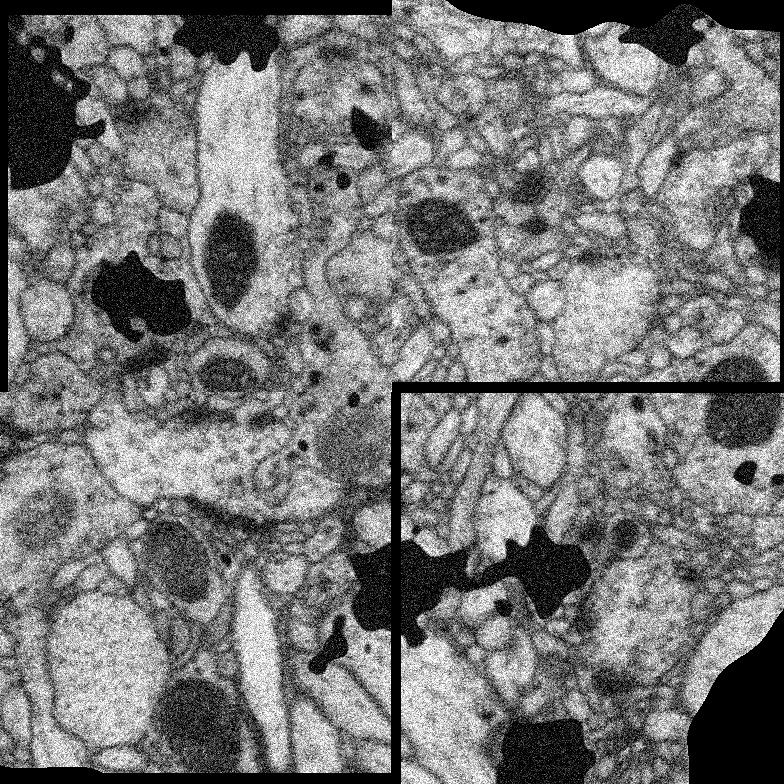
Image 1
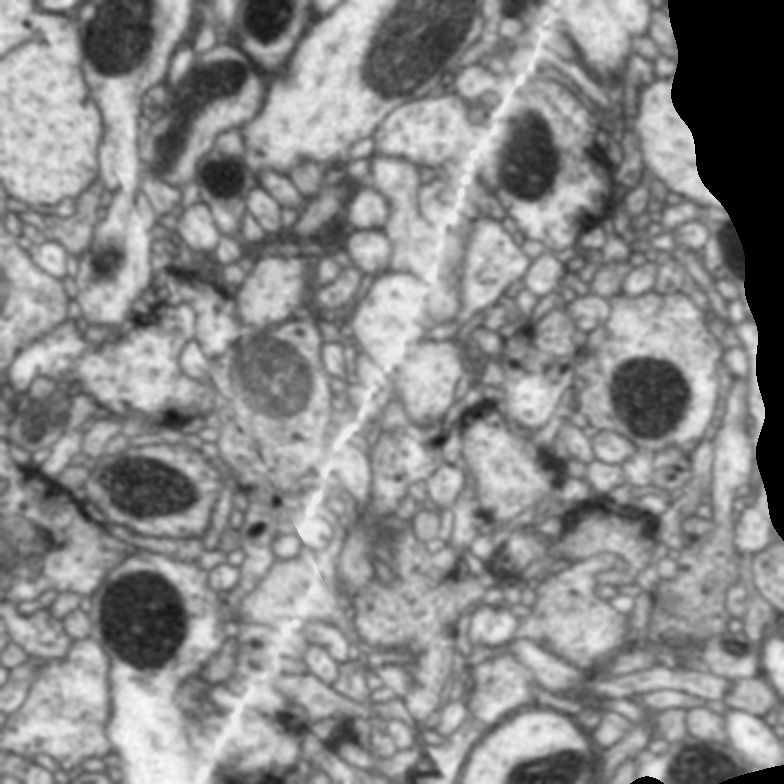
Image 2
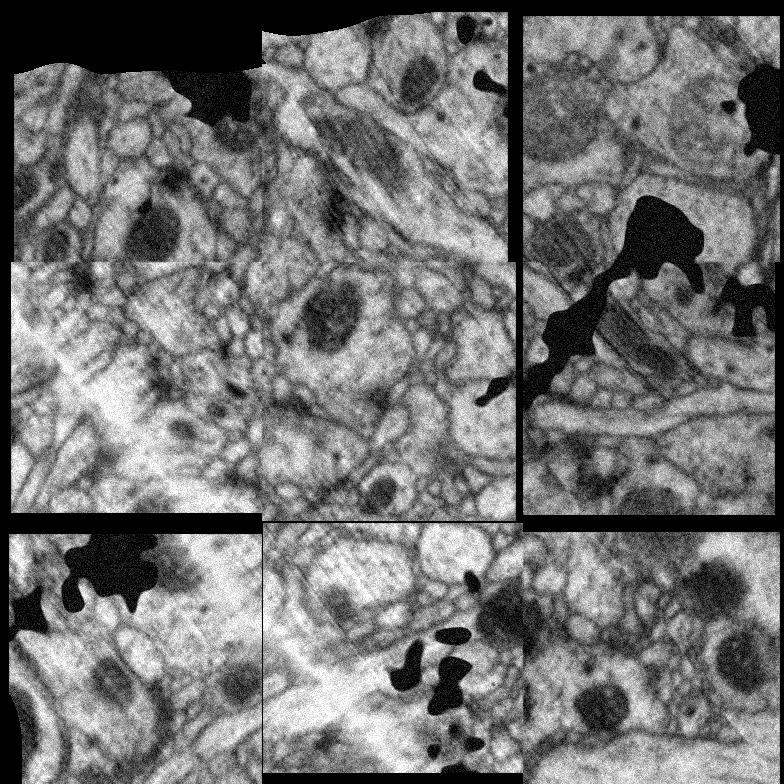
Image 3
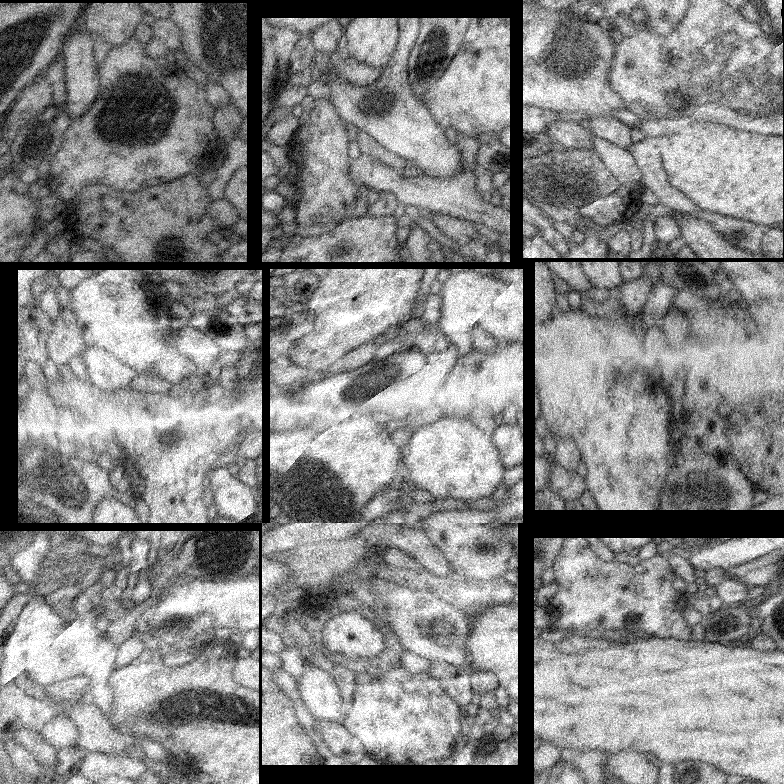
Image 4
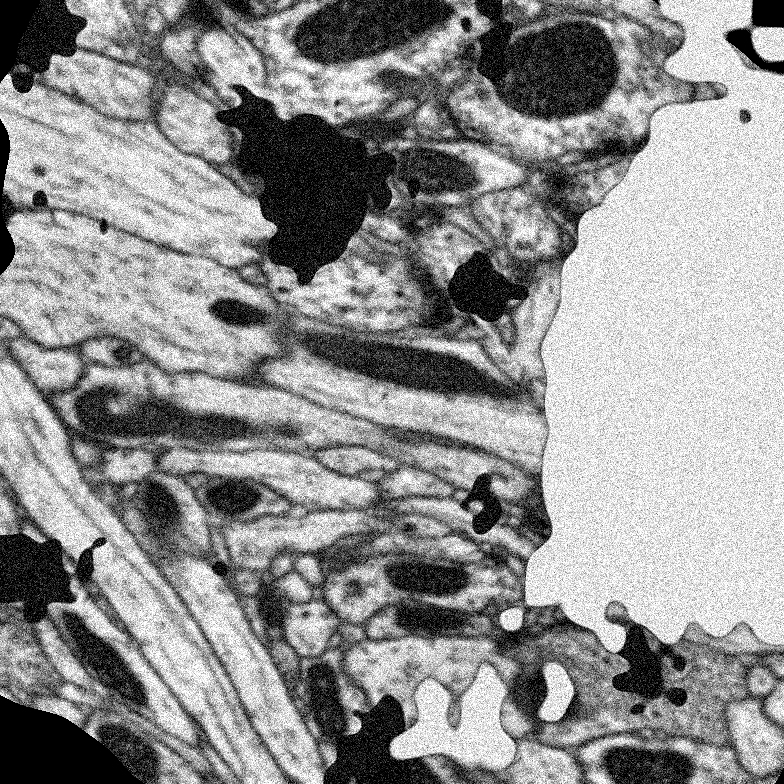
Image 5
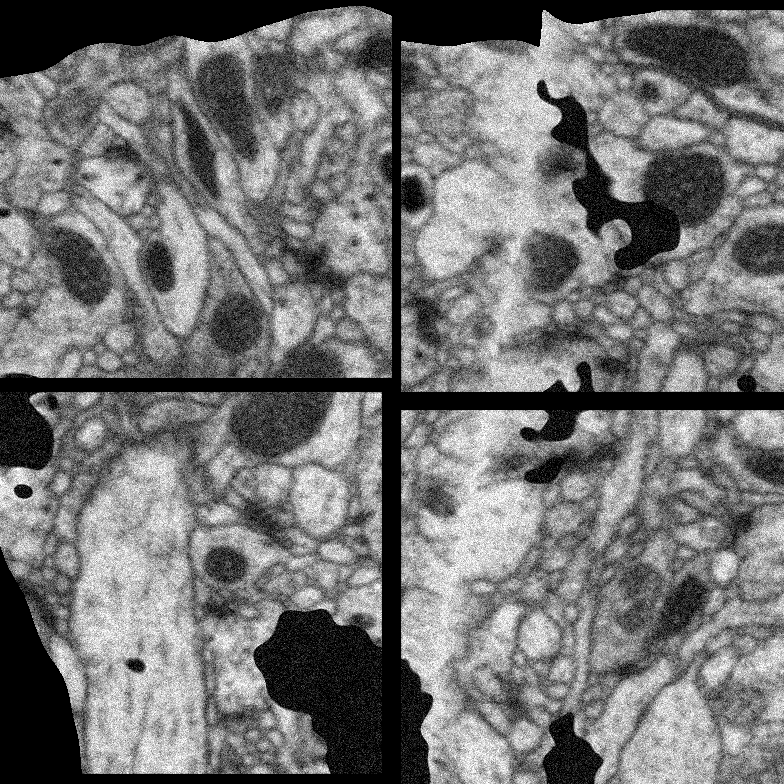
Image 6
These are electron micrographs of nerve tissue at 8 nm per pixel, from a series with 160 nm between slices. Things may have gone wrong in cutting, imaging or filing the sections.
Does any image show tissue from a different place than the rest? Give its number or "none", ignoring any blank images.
5

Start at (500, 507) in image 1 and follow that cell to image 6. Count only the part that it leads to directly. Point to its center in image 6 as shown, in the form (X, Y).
(321, 497)

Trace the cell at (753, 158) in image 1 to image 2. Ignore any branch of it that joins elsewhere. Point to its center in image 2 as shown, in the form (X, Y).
(572, 622)

